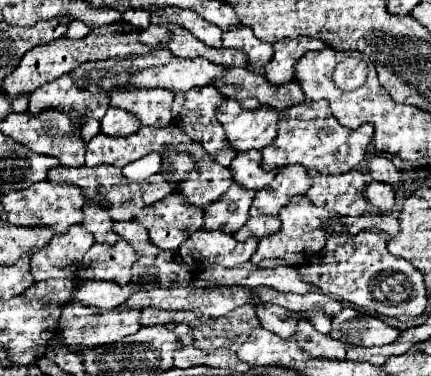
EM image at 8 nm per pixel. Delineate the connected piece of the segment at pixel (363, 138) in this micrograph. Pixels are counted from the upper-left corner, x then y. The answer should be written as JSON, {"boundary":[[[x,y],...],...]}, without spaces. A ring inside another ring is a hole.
{"boundary":[[[305,101],[301,107],[289,107],[289,111],[281,111],[279,123],[277,123],[277,137],[269,147],[263,151],[261,167],[265,171],[283,169],[287,165],[301,165],[307,171],[317,171],[321,175],[337,175],[347,173],[355,165],[365,159],[367,145],[371,143],[373,127],[369,123],[365,127],[359,127],[357,131],[349,131],[347,127],[341,127],[337,119],[333,119],[329,111],[329,103],[325,101]]]}

